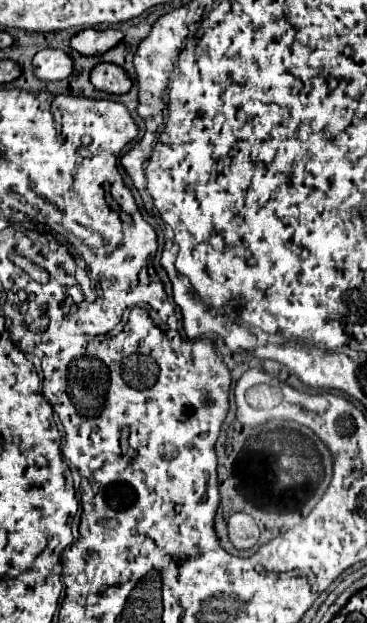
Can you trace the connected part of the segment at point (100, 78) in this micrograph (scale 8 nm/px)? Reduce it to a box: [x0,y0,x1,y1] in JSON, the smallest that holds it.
[90,62,132,94]

